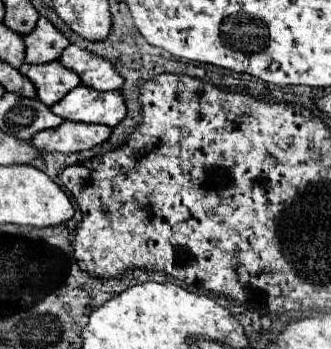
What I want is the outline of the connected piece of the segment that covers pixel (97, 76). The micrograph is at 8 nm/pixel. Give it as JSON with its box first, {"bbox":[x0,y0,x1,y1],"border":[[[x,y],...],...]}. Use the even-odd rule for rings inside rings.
{"bbox":[59,45,125,91],"border":[[[69,45],[59,61],[73,69],[79,77],[81,83],[99,91],[111,91],[111,89],[121,89],[125,79],[123,75],[113,67],[109,59],[99,59],[99,55],[79,49],[79,45]]]}

